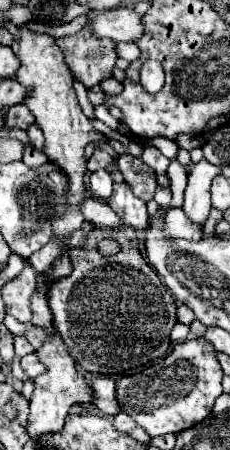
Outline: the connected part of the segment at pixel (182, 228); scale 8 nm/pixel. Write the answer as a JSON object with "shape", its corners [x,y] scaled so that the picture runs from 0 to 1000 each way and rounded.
{"shape":[[[783,462],[726,469],[713,493],[713,524],[748,529],[809,529],[809,533],[870,533],[878,507],[843,502]]]}

